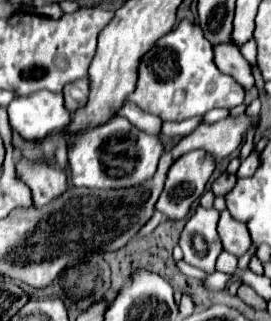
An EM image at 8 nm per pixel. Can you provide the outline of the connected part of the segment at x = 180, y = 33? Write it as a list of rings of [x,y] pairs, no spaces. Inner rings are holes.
[[[184,19],[170,33],[160,37],[154,43],[154,47],[142,57],[142,61],[138,65],[136,89],[134,89],[134,93],[126,101],[138,105],[142,111],[158,115],[162,121],[184,121],[184,119],[190,119],[190,117],[202,117],[204,113],[208,113],[214,107],[232,109],[232,107],[242,105],[244,103],[244,87],[238,85],[230,75],[220,73],[220,69],[214,65],[212,45],[210,45],[210,41],[206,41],[202,29],[198,25],[192,25],[190,21]],[[178,91],[184,93],[184,99],[180,103],[174,101],[174,95]]]

